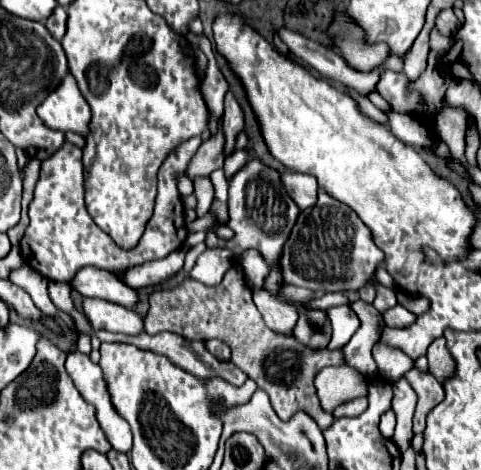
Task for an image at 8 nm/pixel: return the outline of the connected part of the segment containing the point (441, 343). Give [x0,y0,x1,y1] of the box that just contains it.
[427,338,455,381]

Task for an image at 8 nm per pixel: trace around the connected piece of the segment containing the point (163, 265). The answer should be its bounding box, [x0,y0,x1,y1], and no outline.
[113,250,185,288]

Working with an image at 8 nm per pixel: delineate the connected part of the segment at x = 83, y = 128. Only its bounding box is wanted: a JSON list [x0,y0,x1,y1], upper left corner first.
[37,74,91,136]

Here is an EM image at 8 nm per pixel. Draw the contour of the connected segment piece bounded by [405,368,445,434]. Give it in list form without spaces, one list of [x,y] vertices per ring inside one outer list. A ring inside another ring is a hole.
[[[417,368],[409,370],[405,374],[405,378],[409,380],[409,384],[415,388],[417,396],[419,396],[419,402],[417,402],[417,408],[415,408],[415,418],[413,418],[413,432],[421,434],[423,428],[425,428],[427,412],[431,408],[435,408],[445,398],[445,392],[443,392],[441,382],[435,376],[423,374]]]

